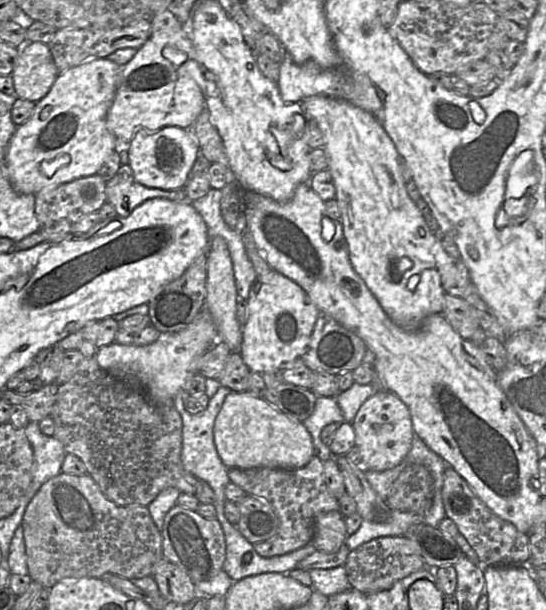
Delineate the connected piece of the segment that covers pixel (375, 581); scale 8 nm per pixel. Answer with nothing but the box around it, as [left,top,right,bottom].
[344,536,427,594]

